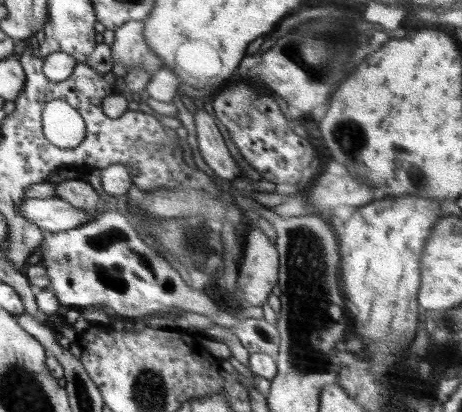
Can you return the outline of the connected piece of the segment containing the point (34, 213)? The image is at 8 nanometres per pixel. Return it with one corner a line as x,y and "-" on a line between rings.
55,196
45,199
27,198
18,204
18,210
21,210
26,218
29,218
46,234
77,228
112,209
112,206
106,202
104,210
86,212
63,198

